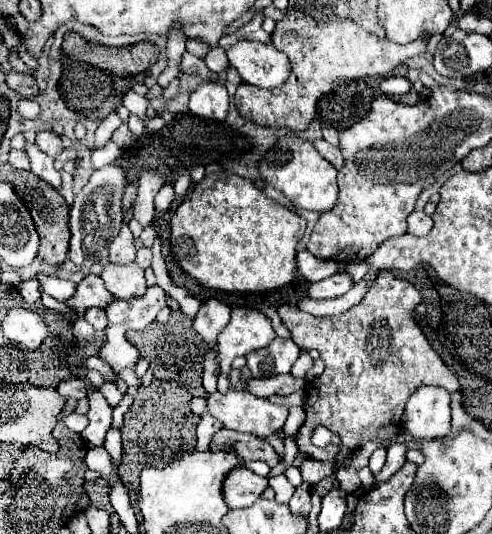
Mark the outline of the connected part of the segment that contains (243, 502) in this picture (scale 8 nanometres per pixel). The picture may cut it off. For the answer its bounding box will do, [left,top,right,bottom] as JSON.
[224,467,268,509]

